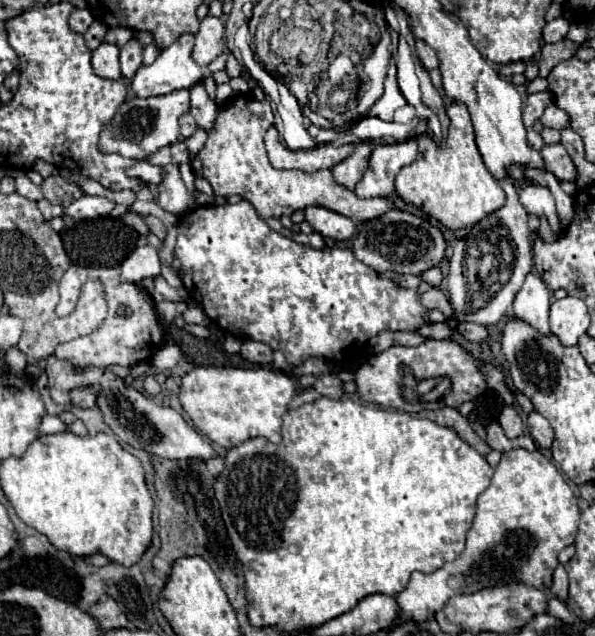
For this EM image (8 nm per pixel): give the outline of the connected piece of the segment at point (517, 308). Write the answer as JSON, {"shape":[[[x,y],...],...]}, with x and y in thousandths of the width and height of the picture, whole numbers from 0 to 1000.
{"shape":[[[887,429],[877,454],[864,470],[864,495],[881,502],[908,524],[921,527],[921,483],[924,483],[924,461],[918,445],[901,429]]]}

